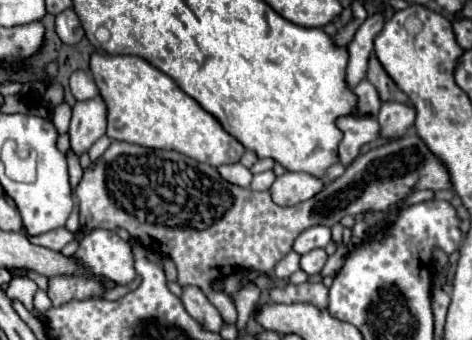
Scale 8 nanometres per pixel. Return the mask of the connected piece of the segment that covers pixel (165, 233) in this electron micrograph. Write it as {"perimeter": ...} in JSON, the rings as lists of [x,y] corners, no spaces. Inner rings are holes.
{"perimeter":[[[408,134],[386,146],[374,148],[364,156],[358,156],[354,164],[348,166],[344,176],[326,184],[314,198],[296,204],[296,206],[276,206],[270,200],[268,192],[254,192],[248,188],[234,186],[218,174],[214,166],[196,162],[184,154],[172,150],[152,150],[128,142],[114,140],[110,148],[88,168],[84,170],[84,178],[80,180],[76,194],[80,200],[80,224],[84,230],[106,228],[112,230],[116,226],[128,230],[130,236],[138,238],[148,250],[158,252],[162,256],[170,256],[178,268],[178,284],[180,286],[198,286],[208,296],[208,300],[218,308],[226,324],[236,324],[236,308],[226,294],[212,292],[210,284],[216,278],[224,278],[232,272],[254,268],[260,272],[272,272],[276,262],[282,260],[292,248],[294,236],[298,232],[324,224],[334,226],[346,214],[360,214],[366,210],[388,210],[400,198],[404,198],[412,188],[422,190],[448,190],[452,188],[452,178],[444,162],[434,156],[420,136]]]}

